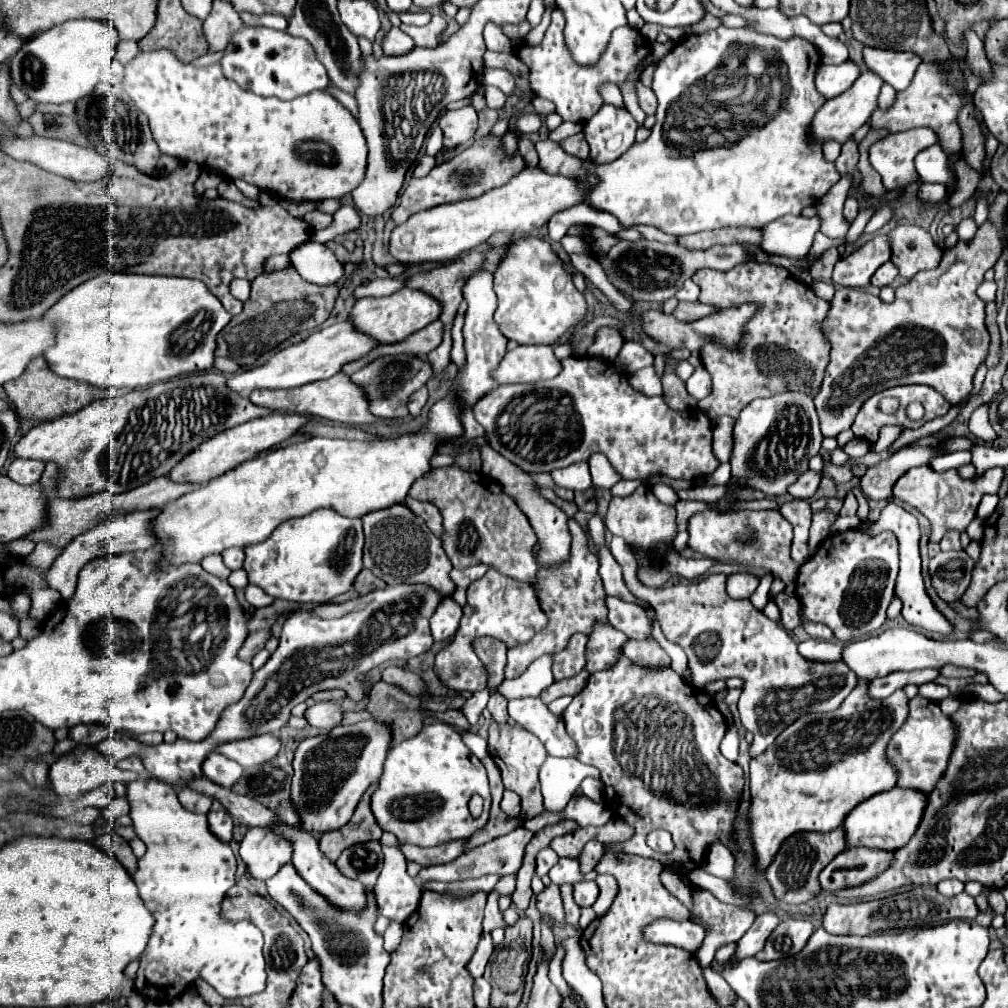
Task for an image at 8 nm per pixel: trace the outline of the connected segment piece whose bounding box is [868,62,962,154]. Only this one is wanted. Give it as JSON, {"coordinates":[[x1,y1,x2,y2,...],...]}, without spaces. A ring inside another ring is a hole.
{"coordinates":[[924,62,916,70,916,74,912,78,912,86,908,86,908,90,896,92,896,98,890,108,886,108,886,110,876,108,868,124,872,130,884,128,888,132,904,132,904,130,928,126,928,128,936,130,936,134,940,136,940,146,944,148,944,152,952,154,952,152,960,152,960,128,956,124,956,114,958,114,960,104,962,104,962,98,956,94,954,88,950,88,946,84,944,68,938,64]]}

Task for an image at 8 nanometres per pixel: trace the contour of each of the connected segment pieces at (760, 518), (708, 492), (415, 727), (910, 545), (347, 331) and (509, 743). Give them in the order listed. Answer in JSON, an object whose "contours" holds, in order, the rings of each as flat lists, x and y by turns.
{"contours":[[[776,510,764,512,700,512,690,518,690,540,688,546,700,552,706,558,714,558,724,564,742,564,742,566,760,566,774,576,782,578,786,586,794,584,798,566,790,556,790,542,792,542,792,524]],[[696,486,688,490,676,490,680,500,702,500,706,504,714,504,724,496,724,486]],[[382,680,372,686,366,710,372,714,374,722,386,724,390,728,392,746,404,738,412,738,422,728,424,710,420,702,408,696,402,688]],[[888,504,888,506,882,510,882,514,880,514,875,523,869,527,859,526,858,528,872,536,884,530,890,530,890,532,896,534,896,538,898,538,899,542,900,559,898,582,896,582,896,596,902,600,902,618,904,618,910,626,914,626,914,628,922,628,922,630,928,630,928,632,934,632,934,634,940,634,940,636,950,636,950,634,954,632,952,622,936,608,936,604,932,602,932,598,928,596,926,586,924,586,919,548,921,531,916,517,912,513,907,513,907,511,901,506,898,506,898,504]],[[338,322,338,324,332,324,324,330,308,336,306,340,302,340,298,344,292,344,292,346,280,350,266,364,230,376,226,380,226,386,244,398,248,398,248,394,252,390,298,388,298,386,304,386,308,382,316,382,316,380,324,380,324,378,334,376,346,362,362,358,374,346,376,346,376,342,372,338,356,332,350,322]],[[492,724,490,726,490,738,488,738,488,750,490,750,492,760,496,762,496,766,502,772,504,788,516,792,522,800,522,814,520,816,524,820,528,820,528,818,534,818,534,816,546,812,546,806,542,802,540,782,538,782,538,770,540,770,544,754,546,754,542,742,534,734,524,730,522,726]]]}

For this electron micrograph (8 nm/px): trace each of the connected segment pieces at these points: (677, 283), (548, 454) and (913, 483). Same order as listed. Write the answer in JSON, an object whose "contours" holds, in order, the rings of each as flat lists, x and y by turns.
{"contours":[[[564,236,562,238,562,248,572,254,580,252,586,256,592,256,608,274,608,280,614,288,622,290,636,302,664,302,672,298,678,288,684,284,684,280,692,278,692,274,700,268,712,268,712,270,730,270,732,266,744,262,750,258,750,254,740,246,740,244,730,244,730,246,712,246,708,250,688,250,680,244,662,244,662,242,648,242,648,240,638,240,638,242,628,242,620,240,614,244,606,254,592,254,588,246,584,246,582,238,574,236]],[[588,356,564,358,562,372,556,378,534,384,496,386,480,398,472,410,476,420,484,426,490,446,526,472,550,472,588,460,592,454,604,454,626,480,640,480,654,472,678,480,694,480,704,478,718,468,718,460,712,454,712,422,706,414,696,408,696,418,690,418,690,412,670,410,662,396,648,398,636,392,624,372,608,360]],[[928,464,926,466,916,466,906,470,894,484,892,494,896,500,908,500,912,508,916,508,920,514,924,514,930,524,932,524,932,536,930,540,940,542,944,536,946,528,956,528,958,532,964,532,970,520,974,518,976,506,980,498,988,492,998,492,1000,480,1004,476,1004,470,1001,467,994,467,987,470,978,478,962,478,958,470,946,470,946,472,936,472]]]}

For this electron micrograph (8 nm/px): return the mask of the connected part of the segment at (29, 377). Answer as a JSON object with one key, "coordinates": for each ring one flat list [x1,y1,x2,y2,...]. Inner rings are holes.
{"coordinates":[[34,358,28,368,24,370,24,374,20,378,14,378,10,382,4,384,4,390,10,398,15,411,20,418,58,418,62,414,72,414,76,410,80,410,82,406,90,404,96,398,108,398,108,396,124,396,128,390,124,388,92,388,84,382,76,382,76,380,68,380,68,378,60,378,54,372,50,372,46,360],[94,390,94,394,92,394]]}

